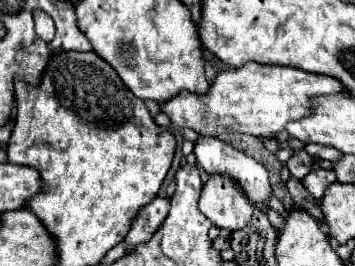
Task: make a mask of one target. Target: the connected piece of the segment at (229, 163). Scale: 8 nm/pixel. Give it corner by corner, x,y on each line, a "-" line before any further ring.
198,137
196,145
194,145
194,155
198,159
198,165
208,173
208,175
228,175
240,189
242,193
246,195
246,199
258,207
260,211
268,211
268,199
272,197
272,189
270,189
270,181
268,181
268,171
264,169
262,163
258,163
256,159
248,157
246,153
234,149
232,145
216,139
216,137

